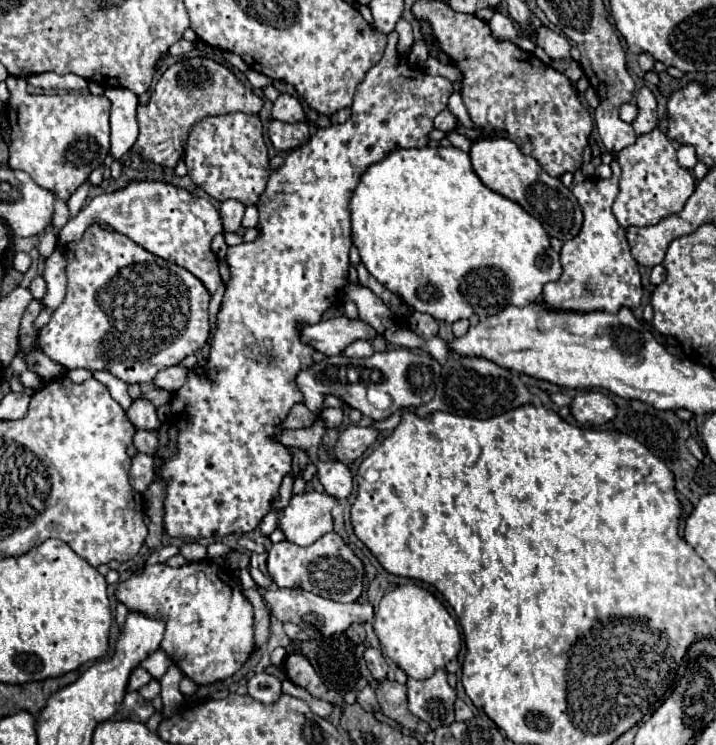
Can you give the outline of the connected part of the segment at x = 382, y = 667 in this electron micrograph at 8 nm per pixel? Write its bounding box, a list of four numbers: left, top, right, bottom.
[365,649,389,681]

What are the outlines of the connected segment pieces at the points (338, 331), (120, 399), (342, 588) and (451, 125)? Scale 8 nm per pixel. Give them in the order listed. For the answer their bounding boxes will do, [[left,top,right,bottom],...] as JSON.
[[299,317,375,355],[93,371,133,411],[267,533,363,603],[433,109,459,131]]

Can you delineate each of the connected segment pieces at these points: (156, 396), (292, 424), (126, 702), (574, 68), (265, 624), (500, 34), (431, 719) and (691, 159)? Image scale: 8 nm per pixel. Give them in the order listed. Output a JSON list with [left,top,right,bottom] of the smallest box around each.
[[145,389,171,407],[279,403,317,429],[113,691,155,723],[551,59,583,87],[243,589,269,647],[491,11,535,51],[407,669,455,729],[677,145,697,169]]

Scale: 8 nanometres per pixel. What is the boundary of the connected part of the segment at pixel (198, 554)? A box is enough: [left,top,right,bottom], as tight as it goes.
[179,541,207,561]

